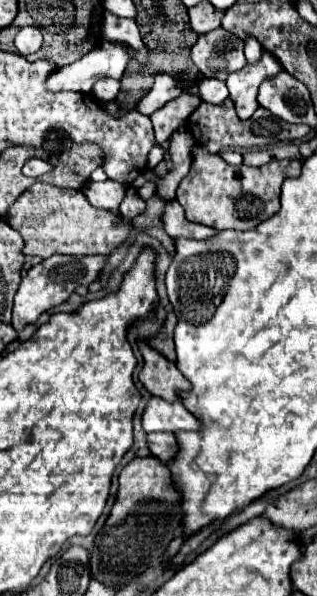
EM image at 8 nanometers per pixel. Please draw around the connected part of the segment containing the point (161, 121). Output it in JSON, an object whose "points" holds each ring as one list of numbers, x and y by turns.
{"points":[[182,94,180,98,168,102,164,108,156,110,150,120,154,124,154,132,156,132,156,142,164,144,172,132,182,126,186,122,186,118,190,118,192,110,196,110,200,106,200,98]]}

